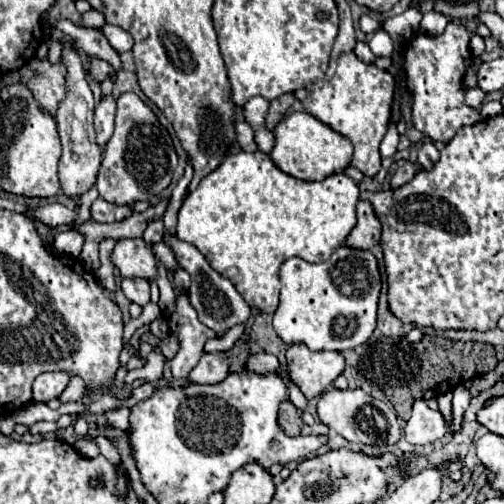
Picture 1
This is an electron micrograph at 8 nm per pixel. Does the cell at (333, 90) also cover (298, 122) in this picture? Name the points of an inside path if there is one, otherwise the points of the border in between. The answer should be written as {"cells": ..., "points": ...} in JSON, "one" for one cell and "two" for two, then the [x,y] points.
{"cells":"two","points":[[304,110],[352,142],[353,155],[349,166]]}

